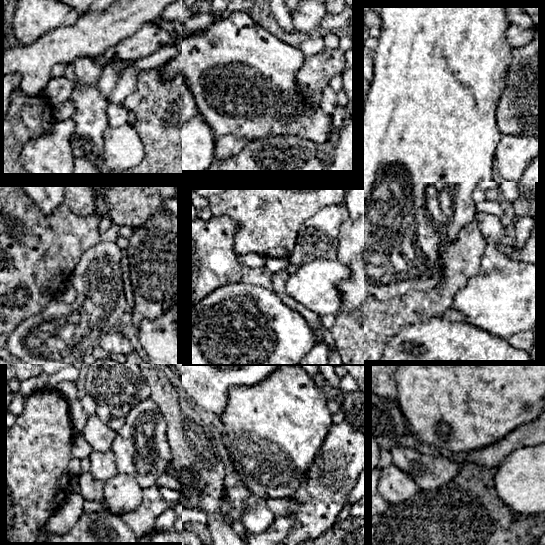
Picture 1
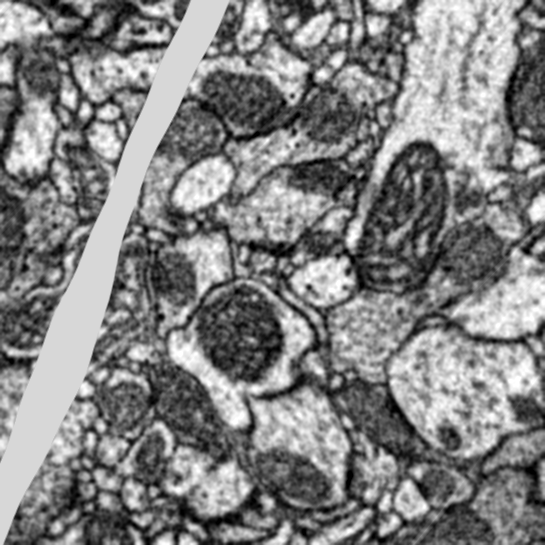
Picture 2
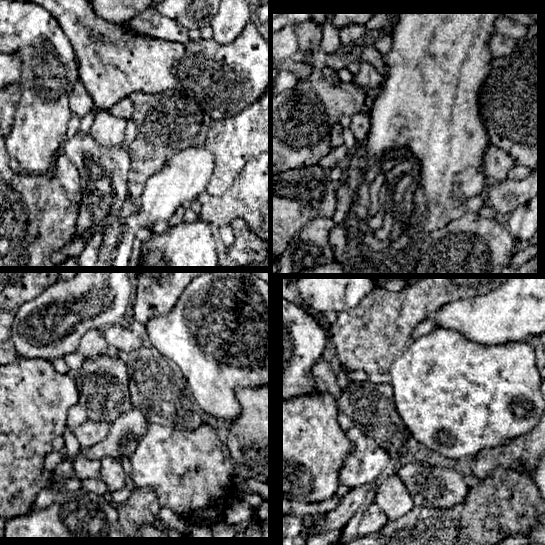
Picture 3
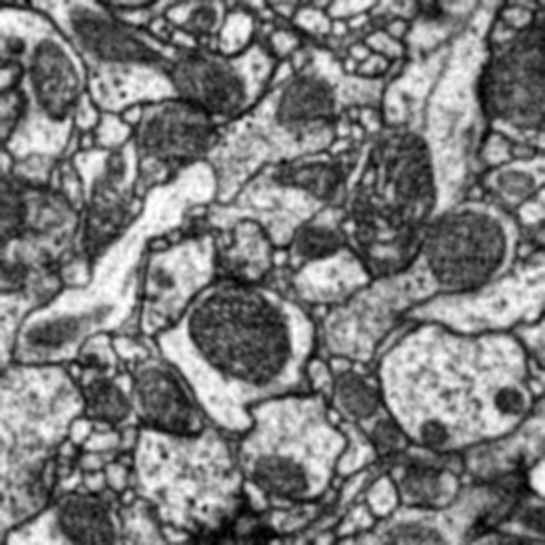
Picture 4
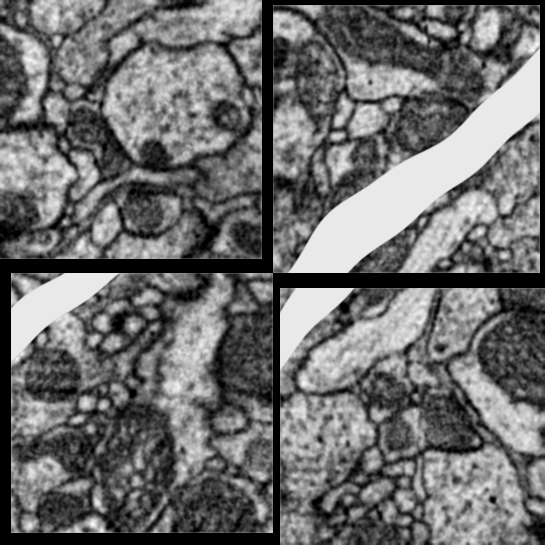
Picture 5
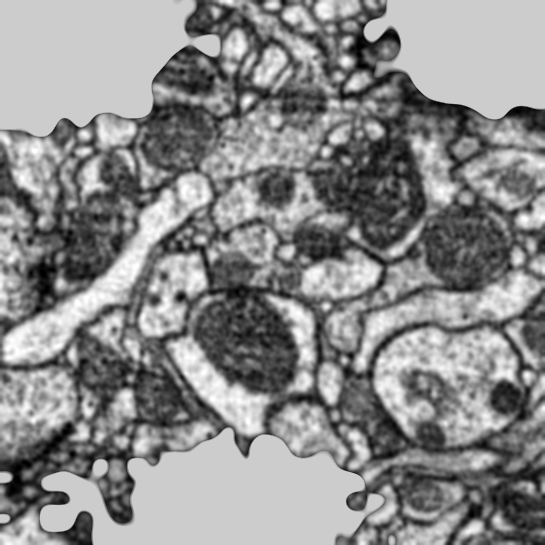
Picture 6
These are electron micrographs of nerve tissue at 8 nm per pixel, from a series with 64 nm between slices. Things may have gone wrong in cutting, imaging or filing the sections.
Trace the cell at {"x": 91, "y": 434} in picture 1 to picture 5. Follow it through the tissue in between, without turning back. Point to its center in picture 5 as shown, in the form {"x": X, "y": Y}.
{"x": 401, "y": 468}

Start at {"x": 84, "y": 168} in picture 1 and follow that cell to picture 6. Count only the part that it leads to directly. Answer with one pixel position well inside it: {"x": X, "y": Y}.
{"x": 67, "y": 170}

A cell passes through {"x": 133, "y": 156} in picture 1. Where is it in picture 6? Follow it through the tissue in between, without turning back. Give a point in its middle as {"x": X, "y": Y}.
{"x": 115, "y": 129}

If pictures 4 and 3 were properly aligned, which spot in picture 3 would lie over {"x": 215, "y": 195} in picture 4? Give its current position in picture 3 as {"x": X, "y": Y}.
{"x": 210, "y": 188}

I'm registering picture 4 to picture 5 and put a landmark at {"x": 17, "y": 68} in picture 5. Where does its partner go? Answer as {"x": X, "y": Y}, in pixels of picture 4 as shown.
{"x": 284, "y": 336}

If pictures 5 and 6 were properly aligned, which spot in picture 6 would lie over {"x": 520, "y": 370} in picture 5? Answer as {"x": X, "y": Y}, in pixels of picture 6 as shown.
{"x": 234, "y": 348}

